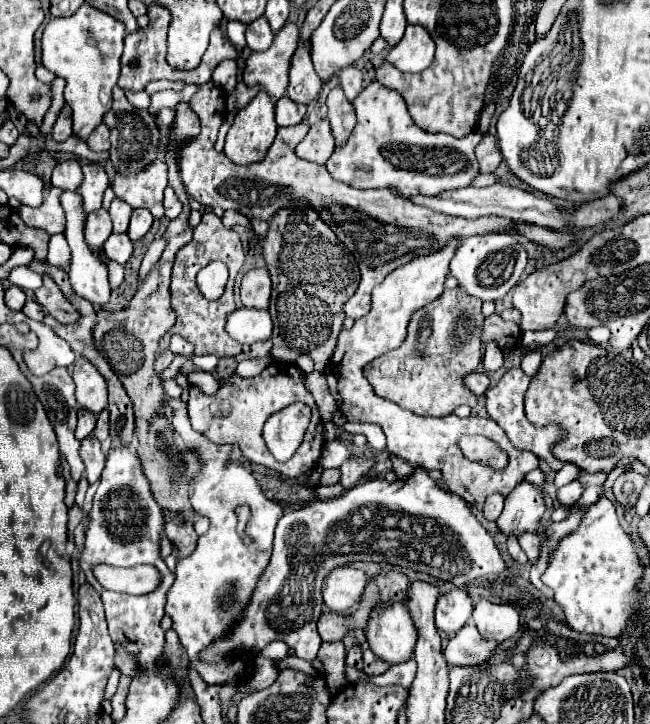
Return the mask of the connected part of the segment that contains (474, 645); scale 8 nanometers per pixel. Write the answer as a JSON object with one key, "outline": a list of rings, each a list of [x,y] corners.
{"outline":[[[466,623],[450,641],[444,657],[450,665],[480,665],[490,659],[496,643],[488,643],[480,637],[474,623]]]}

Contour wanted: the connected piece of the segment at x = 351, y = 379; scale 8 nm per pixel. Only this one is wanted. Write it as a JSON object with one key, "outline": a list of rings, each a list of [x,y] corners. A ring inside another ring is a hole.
{"outline":[[[450,239],[448,245],[444,245],[440,251],[424,257],[416,257],[410,263],[398,267],[392,271],[378,287],[372,291],[372,311],[364,315],[362,319],[356,319],[354,327],[350,331],[342,331],[336,351],[332,355],[330,367],[326,371],[326,379],[330,385],[330,393],[336,397],[338,407],[348,415],[348,421],[356,423],[378,423],[388,441],[388,449],[408,461],[412,467],[426,467],[426,469],[440,469],[444,475],[444,485],[452,493],[458,493],[470,507],[484,507],[484,499],[492,493],[500,493],[504,497],[510,495],[510,491],[524,481],[526,473],[536,469],[540,459],[530,451],[520,451],[512,447],[506,433],[498,427],[496,421],[488,417],[470,415],[468,419],[460,419],[454,413],[448,417],[420,417],[412,411],[404,411],[396,407],[396,403],[388,403],[386,399],[378,399],[378,395],[372,391],[372,386],[364,375],[360,375],[360,369],[364,369],[368,363],[376,359],[376,355],[384,355],[404,341],[408,319],[416,307],[422,307],[424,303],[430,303],[444,291],[444,281],[450,275],[450,259],[454,257],[458,249],[458,241]],[[464,435],[484,435],[500,445],[500,449],[508,451],[508,465],[500,471],[480,463],[470,461],[462,455],[462,449],[458,445],[460,437]]]}

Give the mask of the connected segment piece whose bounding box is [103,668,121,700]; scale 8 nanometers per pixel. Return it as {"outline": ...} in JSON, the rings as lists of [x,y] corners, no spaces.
{"outline":[[[114,668],[114,670],[112,671],[107,681],[103,700],[110,700],[114,696],[114,694],[116,693],[118,689],[120,675],[121,673],[119,669]]]}

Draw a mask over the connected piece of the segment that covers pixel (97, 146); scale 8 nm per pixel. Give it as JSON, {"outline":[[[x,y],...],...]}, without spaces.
{"outline":[[[104,123],[100,127],[96,127],[96,131],[90,133],[86,143],[92,151],[108,151],[110,149],[110,131],[108,131],[108,127]]]}

